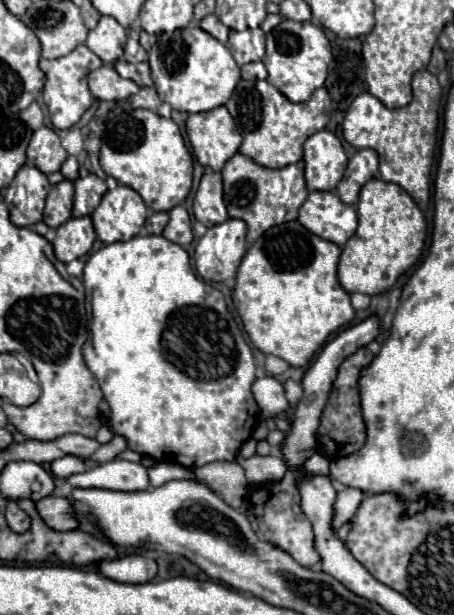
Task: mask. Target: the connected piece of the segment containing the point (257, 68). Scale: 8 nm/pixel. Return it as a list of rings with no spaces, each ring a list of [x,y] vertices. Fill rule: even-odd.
[[[251,62],[241,68],[241,76],[243,76],[243,80],[265,80],[267,70],[265,70],[263,62]]]

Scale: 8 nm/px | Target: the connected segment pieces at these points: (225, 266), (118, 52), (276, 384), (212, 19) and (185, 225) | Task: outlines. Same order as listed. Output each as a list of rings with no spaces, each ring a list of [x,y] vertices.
[[[229,218],[223,224],[211,226],[195,248],[195,268],[207,282],[223,282],[235,278],[241,258],[247,250],[247,224]]]
[[[101,16],[99,24],[89,30],[87,48],[93,50],[103,64],[115,64],[123,56],[127,44],[127,30],[111,16]]]
[[[273,376],[257,378],[251,390],[253,390],[255,402],[257,402],[263,418],[277,416],[277,414],[281,414],[281,412],[285,412],[289,408],[283,384]]]
[[[211,14],[211,16],[203,18],[203,20],[201,20],[201,28],[203,28],[205,32],[209,32],[213,38],[217,38],[219,42],[227,44],[227,36],[229,36],[229,30],[227,30],[227,28],[221,24],[221,20],[219,20],[215,14]]]
[[[175,206],[169,212],[169,224],[163,230],[163,236],[175,244],[187,246],[193,240],[193,232],[191,232],[191,220],[189,214],[183,206]]]

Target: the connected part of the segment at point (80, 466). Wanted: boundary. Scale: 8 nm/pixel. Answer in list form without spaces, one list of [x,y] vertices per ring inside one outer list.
[[[63,456],[51,464],[51,472],[57,478],[69,478],[73,474],[85,472],[85,464],[77,456]]]

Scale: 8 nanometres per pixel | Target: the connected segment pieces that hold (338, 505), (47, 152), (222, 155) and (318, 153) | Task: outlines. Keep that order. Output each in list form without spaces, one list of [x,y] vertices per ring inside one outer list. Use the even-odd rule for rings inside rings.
[[[345,488],[337,494],[335,500],[335,516],[333,516],[333,532],[337,532],[345,522],[349,522],[349,518],[355,514],[355,510],[359,508],[361,500],[365,498],[365,494],[357,488]]]
[[[47,126],[39,128],[27,148],[27,164],[39,168],[43,174],[57,172],[67,158],[65,148],[61,146],[61,138]]]
[[[225,106],[191,114],[185,130],[199,164],[215,172],[221,172],[223,164],[239,152],[243,140]]]
[[[321,130],[305,140],[303,160],[307,190],[335,190],[347,168],[345,150],[329,130]]]

